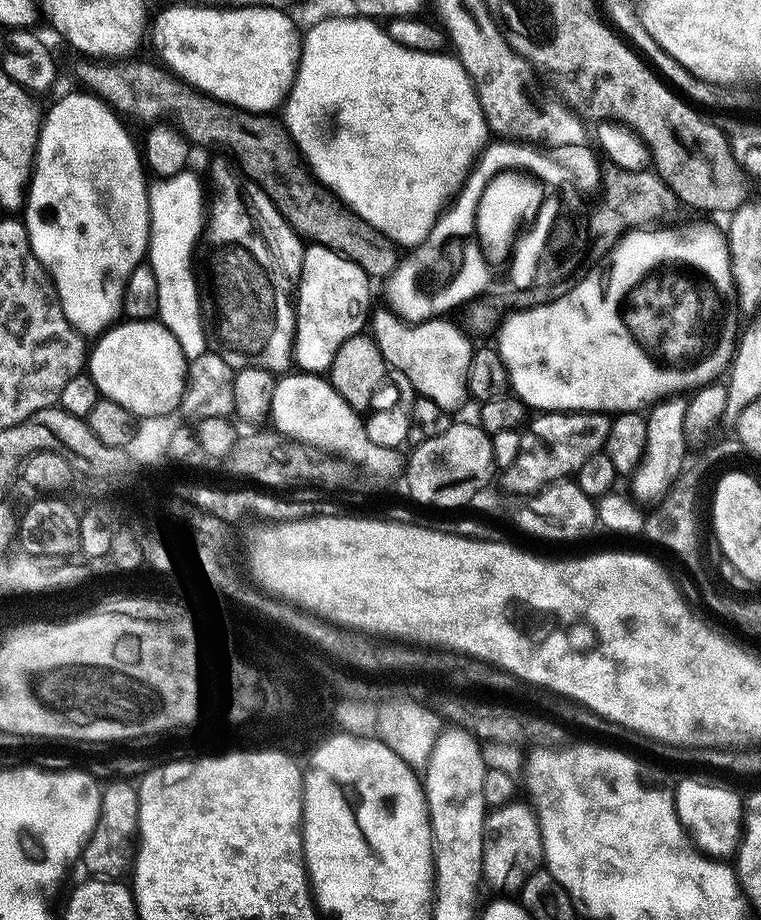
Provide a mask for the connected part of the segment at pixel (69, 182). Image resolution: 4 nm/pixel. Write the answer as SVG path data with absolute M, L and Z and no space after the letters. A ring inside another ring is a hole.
M79 91L62 97L49 112L43 113L36 163L22 219L30 246L51 276L66 318L77 332L96 338L121 319L126 282L148 255L150 180L141 149L124 129L125 121L103 100L87 91Z

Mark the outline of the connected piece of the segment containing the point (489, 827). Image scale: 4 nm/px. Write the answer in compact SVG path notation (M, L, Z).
M513 802L491 809L484 818L484 880L492 888L501 888L501 893L512 894L530 878L530 874L541 871L544 864L544 843L540 833L540 820L531 803Z

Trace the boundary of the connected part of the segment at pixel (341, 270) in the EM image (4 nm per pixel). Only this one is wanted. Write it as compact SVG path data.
M315 242L304 249L304 261L300 278L296 285L294 303L296 305L296 338L292 341L294 364L301 372L324 374L331 369L336 351L352 336L359 336L365 331L370 320L372 305L373 281L354 262L350 262L342 254L330 250Z

